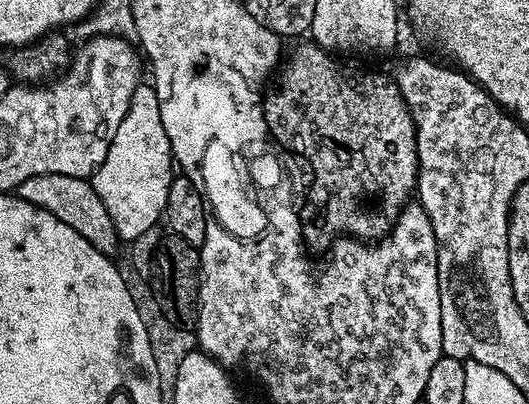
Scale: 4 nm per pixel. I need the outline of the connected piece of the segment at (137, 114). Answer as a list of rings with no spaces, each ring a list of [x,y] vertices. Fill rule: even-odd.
[[[141,83],[130,103],[130,111],[126,111],[126,119],[122,119],[122,127],[118,127],[118,135],[114,135],[110,143],[106,159],[90,178],[96,194],[112,216],[117,238],[121,242],[131,243],[142,235],[142,231],[157,228],[156,220],[164,217],[173,176],[172,144],[166,135],[166,127],[162,127],[155,88]]]

